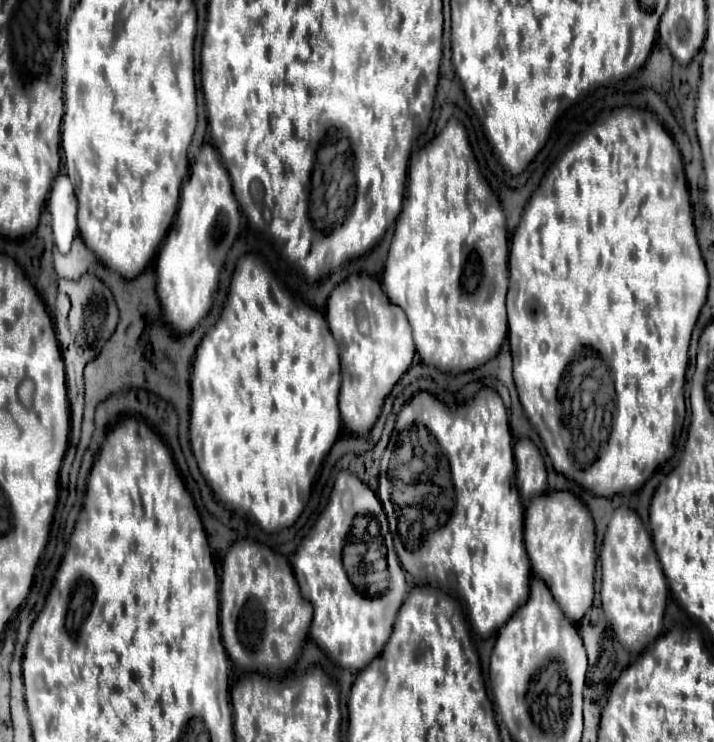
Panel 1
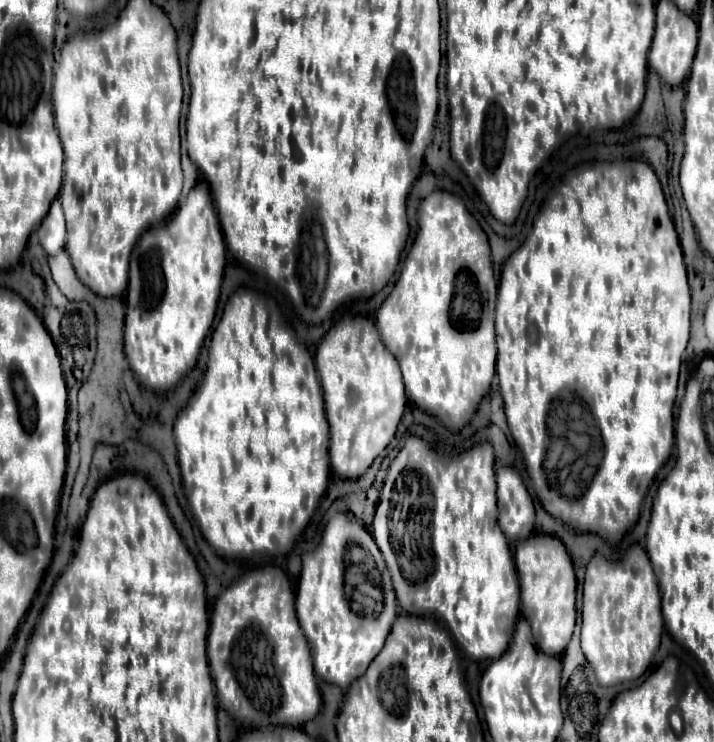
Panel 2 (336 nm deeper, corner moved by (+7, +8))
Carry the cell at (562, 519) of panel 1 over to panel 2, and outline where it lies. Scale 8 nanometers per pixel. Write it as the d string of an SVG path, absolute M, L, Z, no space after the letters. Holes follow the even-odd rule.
M532 536L528 542L520 542L514 560L520 578L520 610L532 626L536 646L548 656L560 656L572 638L576 620L576 576L572 560L564 544L552 536Z

